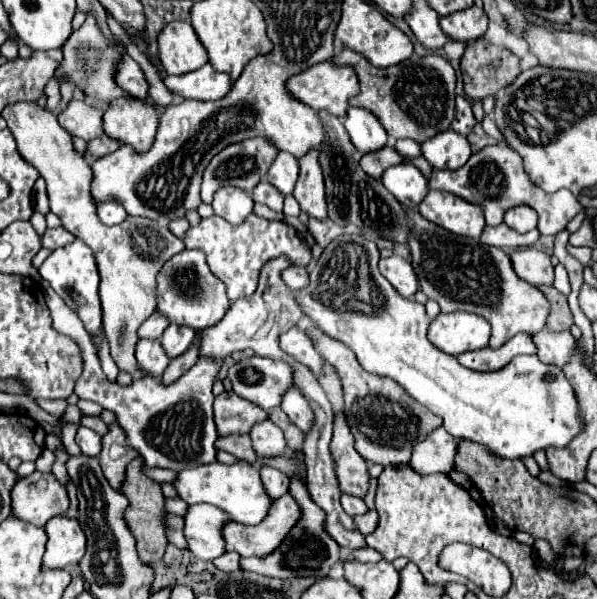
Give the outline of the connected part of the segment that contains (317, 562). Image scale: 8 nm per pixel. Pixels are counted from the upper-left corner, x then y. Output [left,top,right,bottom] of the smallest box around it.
[239,480,339,578]

